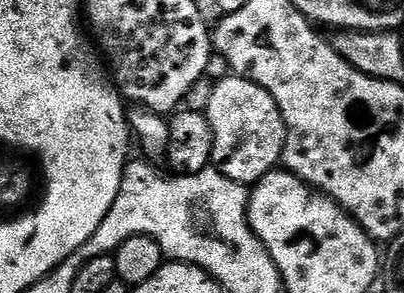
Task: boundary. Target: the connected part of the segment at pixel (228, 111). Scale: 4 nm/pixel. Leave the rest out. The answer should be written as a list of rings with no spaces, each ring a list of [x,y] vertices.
[[[223,76],[214,83],[205,113],[213,128],[211,166],[229,180],[254,184],[280,165],[287,125],[269,92],[248,78]]]

